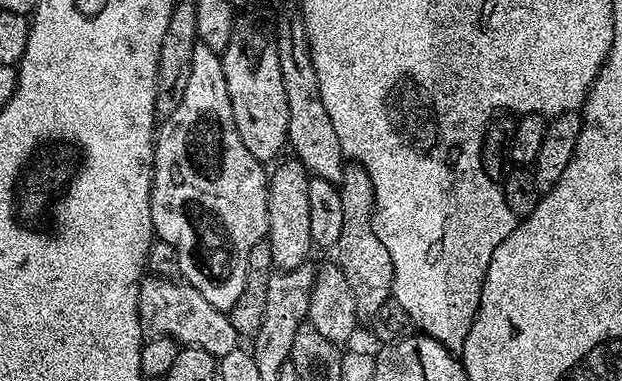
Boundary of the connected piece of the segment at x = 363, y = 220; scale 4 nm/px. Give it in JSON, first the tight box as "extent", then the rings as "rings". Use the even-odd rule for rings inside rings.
{"extent":[336,164,394,320],"rings":[[[346,164],[342,167],[340,204],[344,211],[344,224],[336,247],[336,261],[348,280],[348,288],[352,288],[352,296],[356,300],[356,316],[359,320],[373,320],[380,308],[384,308],[384,304],[391,301],[394,273],[392,256],[388,256],[388,248],[380,244],[376,237],[376,228],[372,224],[374,189],[370,177],[357,164]]]}

